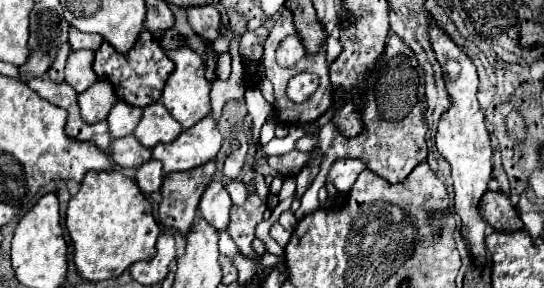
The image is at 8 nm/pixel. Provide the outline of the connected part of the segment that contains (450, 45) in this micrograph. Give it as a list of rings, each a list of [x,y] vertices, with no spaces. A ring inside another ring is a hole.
[[[428,17],[428,35],[432,51],[442,65],[442,75],[446,81],[446,91],[450,95],[450,107],[442,113],[436,131],[436,149],[438,153],[450,163],[452,179],[454,179],[454,193],[456,193],[456,213],[462,217],[462,237],[466,239],[468,251],[472,253],[476,265],[484,265],[484,229],[486,221],[478,213],[478,203],[482,195],[488,191],[488,181],[492,179],[492,147],[490,147],[490,133],[486,129],[484,113],[476,99],[478,93],[478,75],[476,65],[470,57],[436,25],[432,17]]]

